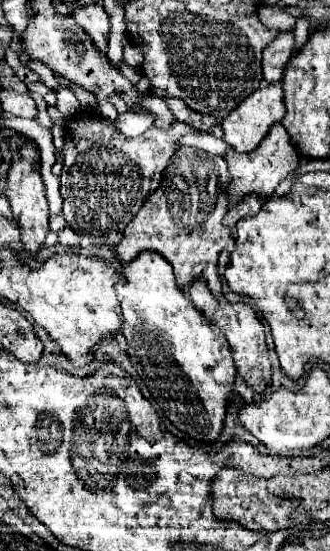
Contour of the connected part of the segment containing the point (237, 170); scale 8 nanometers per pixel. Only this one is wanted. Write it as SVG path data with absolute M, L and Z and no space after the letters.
M273 123L273 129L269 129L265 141L261 141L261 145L253 149L253 153L229 151L225 159L229 163L229 175L231 175L231 181L227 185L227 197L231 201L239 201L243 195L249 193L269 197L277 189L277 185L299 167L299 149L289 137L287 129L281 123Z

